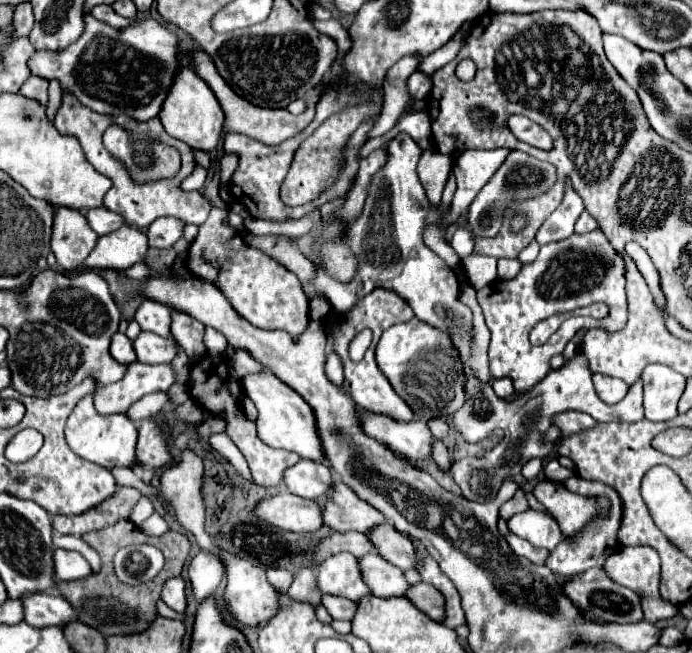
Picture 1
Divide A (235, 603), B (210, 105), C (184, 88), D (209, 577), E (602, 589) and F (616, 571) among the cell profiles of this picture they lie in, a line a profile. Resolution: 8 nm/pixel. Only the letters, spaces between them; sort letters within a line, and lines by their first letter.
A
B C
D
E
F

